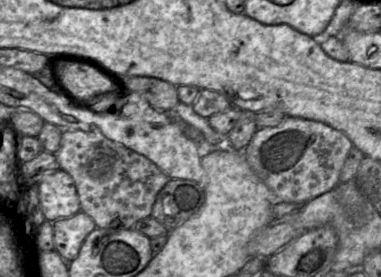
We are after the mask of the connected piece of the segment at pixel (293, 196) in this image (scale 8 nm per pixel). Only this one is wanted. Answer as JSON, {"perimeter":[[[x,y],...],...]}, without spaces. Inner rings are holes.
{"perimeter":[[[287,116],[279,126],[259,128],[243,153],[253,171],[272,191],[275,200],[305,204],[331,191],[339,183],[341,170],[353,147],[343,132],[323,122]]]}

